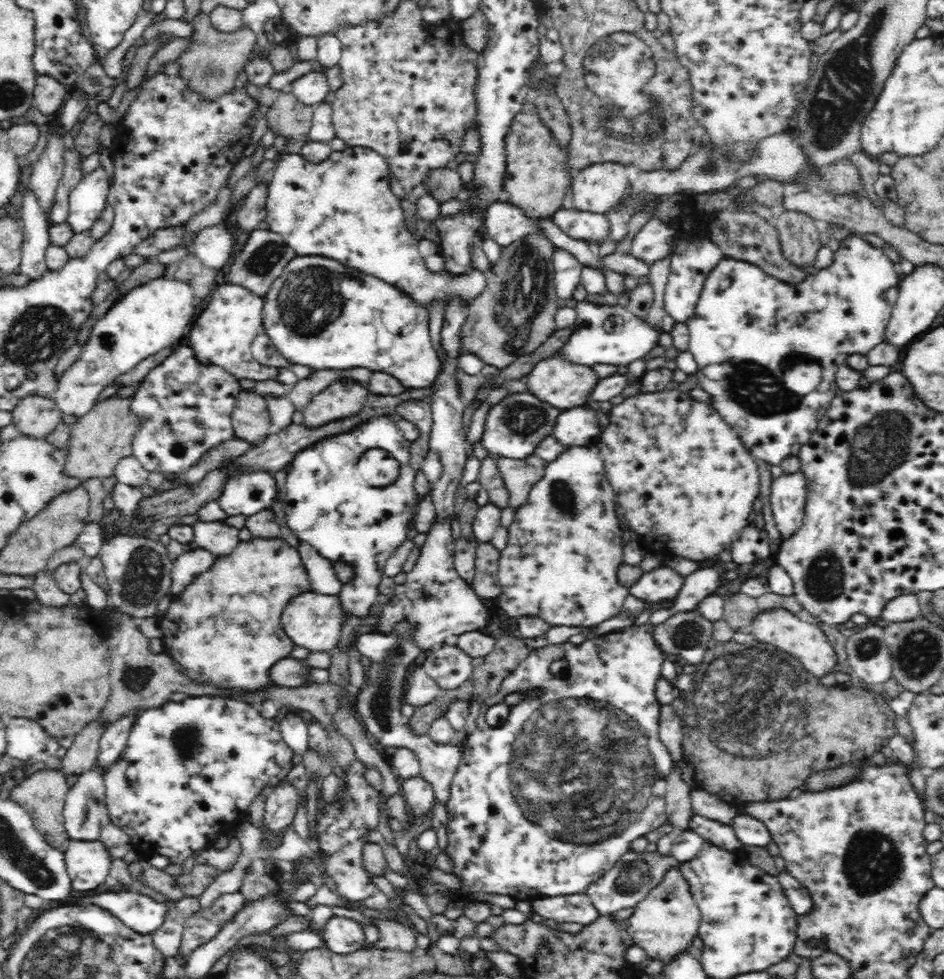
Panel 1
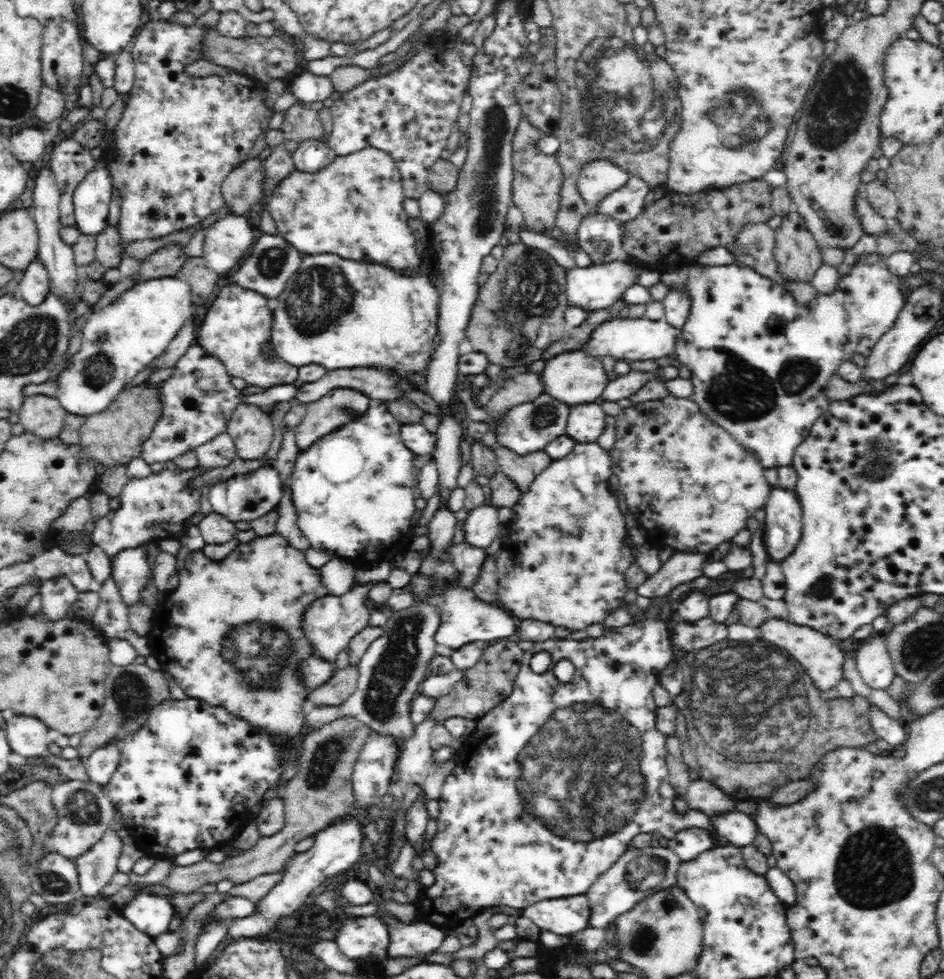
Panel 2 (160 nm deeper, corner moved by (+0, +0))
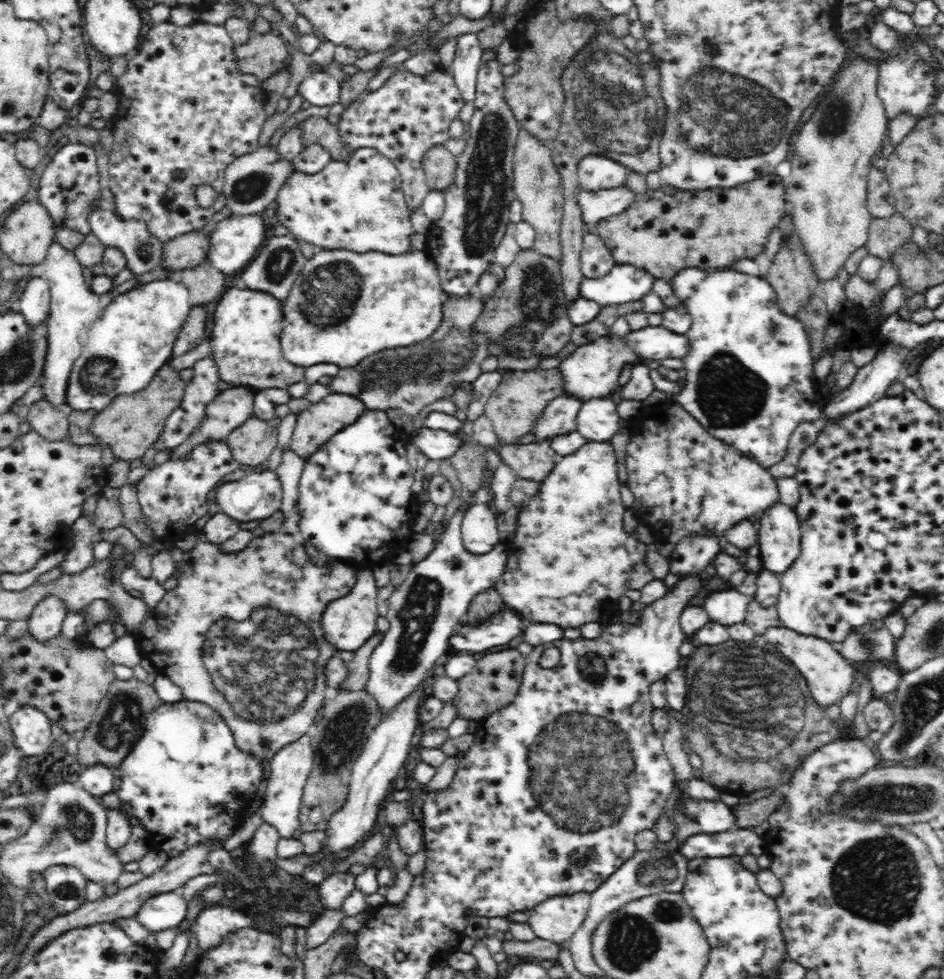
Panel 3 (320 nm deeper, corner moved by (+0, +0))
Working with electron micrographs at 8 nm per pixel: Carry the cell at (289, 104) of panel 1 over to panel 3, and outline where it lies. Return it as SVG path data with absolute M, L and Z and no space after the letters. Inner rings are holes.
M310 116L299 123L300 138L302 144L307 147L309 144L318 143L332 155L332 159L347 159L352 150L347 150L339 139L337 125L328 122L327 119Z

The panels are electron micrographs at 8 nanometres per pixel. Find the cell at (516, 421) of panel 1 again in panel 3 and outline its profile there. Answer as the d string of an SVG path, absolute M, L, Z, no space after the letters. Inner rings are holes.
M564 394L549 400L540 416L534 420L534 426L531 426L530 436L534 438L534 443L544 443L552 436L574 432L581 404L581 400Z

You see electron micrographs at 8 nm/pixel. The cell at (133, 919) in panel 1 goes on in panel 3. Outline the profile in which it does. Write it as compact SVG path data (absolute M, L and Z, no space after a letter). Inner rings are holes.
M180 891L150 898L136 913L136 922L153 933L177 930L186 919L187 902Z

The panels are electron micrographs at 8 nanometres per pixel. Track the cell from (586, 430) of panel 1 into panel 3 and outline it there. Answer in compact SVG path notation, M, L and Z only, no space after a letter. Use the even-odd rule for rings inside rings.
M607 396L583 402L576 416L576 430L588 442L609 443L619 430L617 405Z

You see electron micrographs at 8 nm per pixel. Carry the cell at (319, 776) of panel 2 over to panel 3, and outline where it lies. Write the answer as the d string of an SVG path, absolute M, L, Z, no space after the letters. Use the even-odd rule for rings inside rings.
M363 690L360 692L340 691L322 708L322 720L311 730L309 739L313 749L312 766L303 786L303 795L299 808L299 825L294 838L304 832L323 831L328 819L343 807L348 794L351 768L362 749L365 738L381 721L376 703Z

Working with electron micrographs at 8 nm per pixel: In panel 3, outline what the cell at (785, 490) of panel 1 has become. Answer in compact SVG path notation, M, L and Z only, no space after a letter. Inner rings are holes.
M778 499L764 509L757 545L764 569L780 574L801 552L800 519L792 505Z

